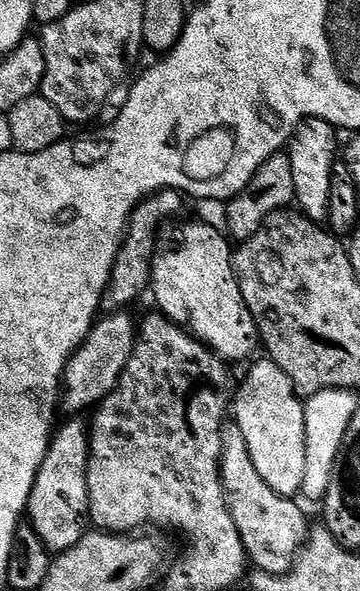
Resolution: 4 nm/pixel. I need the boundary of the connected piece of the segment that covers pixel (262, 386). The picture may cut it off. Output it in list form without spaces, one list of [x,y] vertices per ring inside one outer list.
[[[269,359],[256,360],[250,366],[247,378],[243,382],[238,382],[233,393],[233,421],[245,435],[245,443],[249,443],[249,455],[253,458],[253,467],[257,467],[261,479],[277,491],[277,495],[282,497],[298,498],[303,492],[301,479],[305,479],[305,411],[304,402],[298,393],[295,392],[293,383],[277,363]]]

